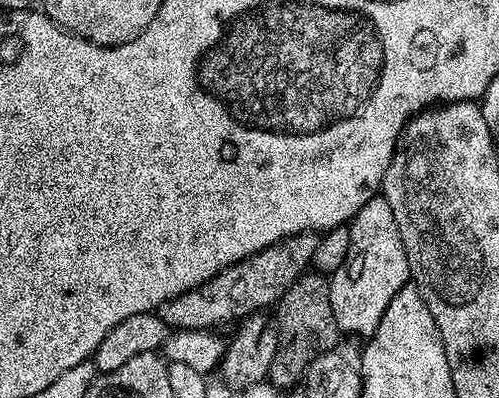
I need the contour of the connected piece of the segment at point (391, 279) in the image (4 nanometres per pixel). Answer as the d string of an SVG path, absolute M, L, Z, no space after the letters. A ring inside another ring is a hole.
M382 196L371 198L365 208L357 211L349 225L349 256L345 256L345 264L329 278L333 316L344 335L370 336L381 316L385 316L389 300L397 296L402 286L408 285L411 269L405 256L405 244L401 244L397 220L393 220L393 208L389 208Z

